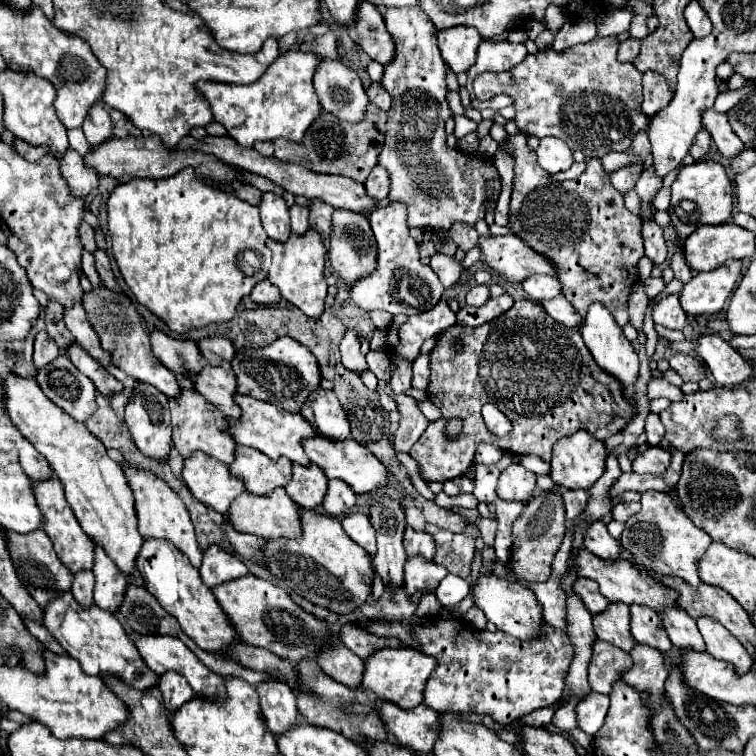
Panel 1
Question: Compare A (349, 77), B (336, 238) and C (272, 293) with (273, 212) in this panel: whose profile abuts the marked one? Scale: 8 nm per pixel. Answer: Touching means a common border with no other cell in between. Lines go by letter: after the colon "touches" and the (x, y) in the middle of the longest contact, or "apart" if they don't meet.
A: apart
B: apart
C: apart

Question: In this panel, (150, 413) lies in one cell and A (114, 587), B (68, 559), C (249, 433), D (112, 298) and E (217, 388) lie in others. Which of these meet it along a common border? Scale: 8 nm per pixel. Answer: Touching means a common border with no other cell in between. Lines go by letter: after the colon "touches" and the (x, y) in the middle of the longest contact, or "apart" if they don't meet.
A: apart
B: apart
C: apart
D: touches (155, 387)
E: apart

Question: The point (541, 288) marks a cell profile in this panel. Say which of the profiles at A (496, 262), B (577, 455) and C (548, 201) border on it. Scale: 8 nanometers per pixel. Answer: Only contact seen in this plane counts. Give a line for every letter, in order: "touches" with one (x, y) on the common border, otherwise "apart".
A: touches (537, 273)
B: apart
C: touches (559, 284)

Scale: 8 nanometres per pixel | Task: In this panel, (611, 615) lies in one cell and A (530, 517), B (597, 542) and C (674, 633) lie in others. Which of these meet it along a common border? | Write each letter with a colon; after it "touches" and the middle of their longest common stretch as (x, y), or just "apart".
A: apart
B: apart
C: apart

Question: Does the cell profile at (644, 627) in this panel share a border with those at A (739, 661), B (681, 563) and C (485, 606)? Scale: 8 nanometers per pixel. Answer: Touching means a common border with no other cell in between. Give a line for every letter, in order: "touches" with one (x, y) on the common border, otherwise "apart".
A: apart
B: apart
C: apart

